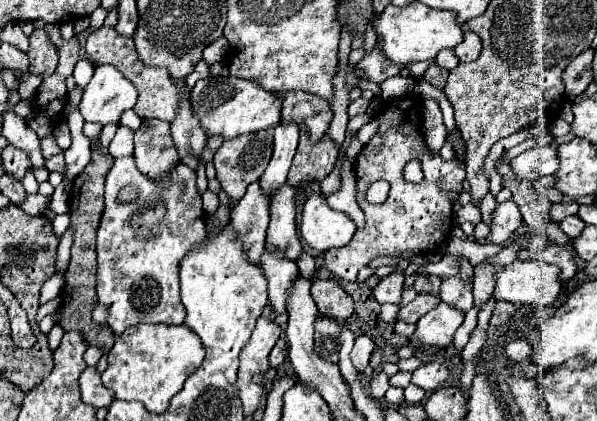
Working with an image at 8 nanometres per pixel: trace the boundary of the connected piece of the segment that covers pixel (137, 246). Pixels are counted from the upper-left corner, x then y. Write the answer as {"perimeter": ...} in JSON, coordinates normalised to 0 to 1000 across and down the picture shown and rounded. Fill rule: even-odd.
{"perimeter":[[[223,371],[196,375],[176,423],[176,504],[169,518],[169,537],[162,546],[162,708],[166,722],[179,727],[179,736],[183,736],[179,770],[193,793],[206,793],[206,784],[213,774],[236,770],[236,765],[307,770],[310,732],[300,708],[300,622],[327,584],[327,575],[337,575],[343,561],[343,523],[340,523],[343,504],[337,494],[337,461],[330,456],[330,413],[313,390],[300,385],[296,399],[290,399],[290,409],[283,409],[283,432],[280,432],[283,442],[266,447],[266,470],[273,475],[280,504],[276,504],[270,532],[263,537],[263,556],[253,561],[250,570],[226,565],[216,542],[216,523],[223,518],[223,508],[236,504],[236,437],[266,437],[266,432],[250,428],[250,418],[236,413],[226,394]],[[209,437],[233,442],[233,480],[226,480],[226,485],[223,480],[219,485],[196,480],[199,451]]]}

